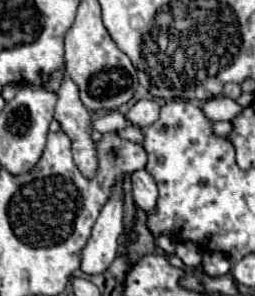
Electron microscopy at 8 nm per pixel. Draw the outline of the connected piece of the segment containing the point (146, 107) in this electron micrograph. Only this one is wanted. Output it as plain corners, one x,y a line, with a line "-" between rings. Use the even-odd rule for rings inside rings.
142,99
142,101
136,101
128,111
126,111
126,121
128,123
132,123
132,127
138,127
138,129
146,129
146,127
150,127
156,119
158,119
158,111
160,111
160,107
158,107
158,103
156,101
146,101
146,99

